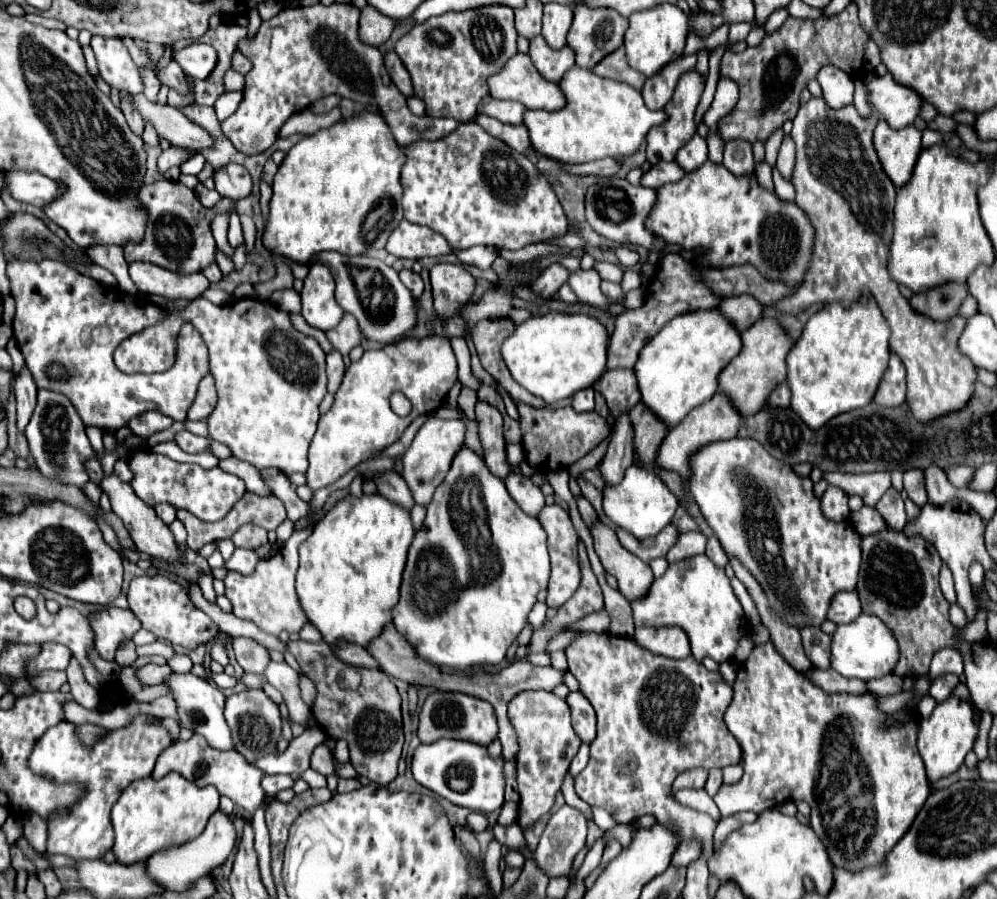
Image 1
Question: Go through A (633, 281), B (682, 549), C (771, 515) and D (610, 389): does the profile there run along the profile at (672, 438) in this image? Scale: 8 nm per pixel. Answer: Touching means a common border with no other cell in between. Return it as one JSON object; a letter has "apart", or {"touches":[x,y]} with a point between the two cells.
{"A":"apart","B":"apart","C":{"touches":[701,447]},"D":"apart"}

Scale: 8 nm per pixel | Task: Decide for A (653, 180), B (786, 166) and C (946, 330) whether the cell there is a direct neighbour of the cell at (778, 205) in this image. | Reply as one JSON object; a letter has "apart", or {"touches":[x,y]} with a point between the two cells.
{"A":{"touches":[672,182]},"B":"apart","C":{"touches":[812,242]}}

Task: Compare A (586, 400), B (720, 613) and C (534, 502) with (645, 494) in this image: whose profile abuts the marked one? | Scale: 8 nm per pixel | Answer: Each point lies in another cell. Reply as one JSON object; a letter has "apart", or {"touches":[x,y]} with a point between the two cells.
{"A":"apart","B":"apart","C":"apart"}

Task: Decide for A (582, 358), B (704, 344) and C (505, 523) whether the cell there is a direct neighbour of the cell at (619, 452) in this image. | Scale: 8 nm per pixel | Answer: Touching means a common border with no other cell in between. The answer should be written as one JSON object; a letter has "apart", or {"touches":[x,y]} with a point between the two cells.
{"A":"apart","B":"apart","C":"apart"}

